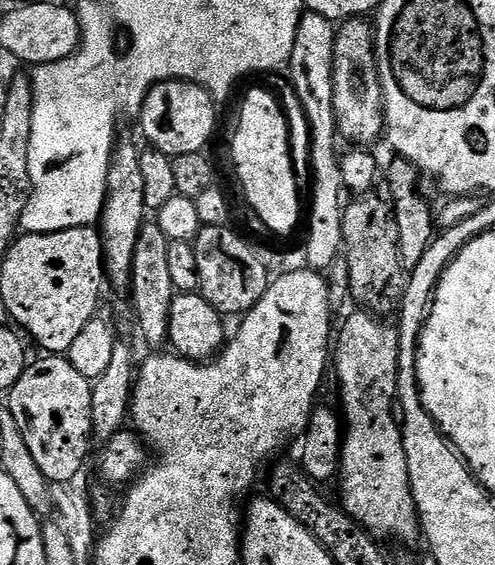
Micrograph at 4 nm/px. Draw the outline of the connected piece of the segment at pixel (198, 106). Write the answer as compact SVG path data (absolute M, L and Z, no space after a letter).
M160 81L149 89L146 99L142 103L138 120L140 129L144 132L144 137L149 146L158 151L162 151L167 157L173 158L178 155L190 155L207 150L208 140L212 137L212 132L216 129L216 105L211 93L200 85L195 85L192 81Z

